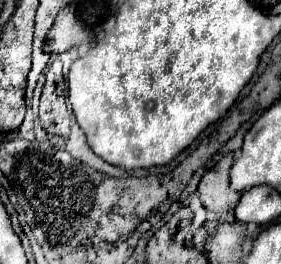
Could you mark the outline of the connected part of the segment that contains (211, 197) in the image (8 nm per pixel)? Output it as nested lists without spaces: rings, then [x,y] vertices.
[[[233,154],[221,156],[217,164],[207,170],[199,182],[199,198],[201,204],[213,212],[221,222],[235,222],[235,206],[241,198],[241,192],[231,190],[229,186],[229,170],[233,166]]]

